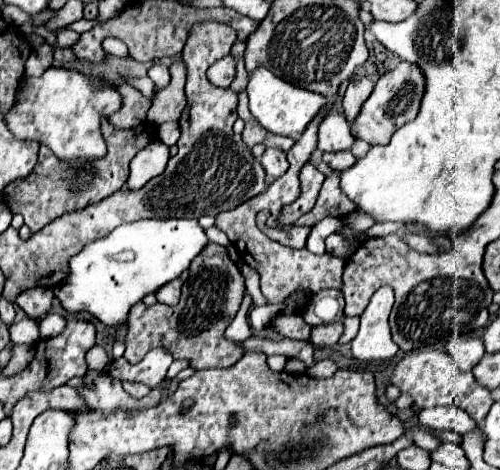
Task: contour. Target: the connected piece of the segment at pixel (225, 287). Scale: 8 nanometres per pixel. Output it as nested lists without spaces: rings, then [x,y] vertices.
[[[209,243],[189,267],[189,281],[183,285],[181,301],[177,305],[145,305],[135,303],[129,311],[129,327],[125,335],[125,359],[137,363],[149,349],[163,345],[169,347],[175,359],[189,359],[195,369],[231,367],[243,355],[243,349],[223,339],[225,327],[233,321],[245,293],[245,279],[237,265],[227,255],[225,247]]]

